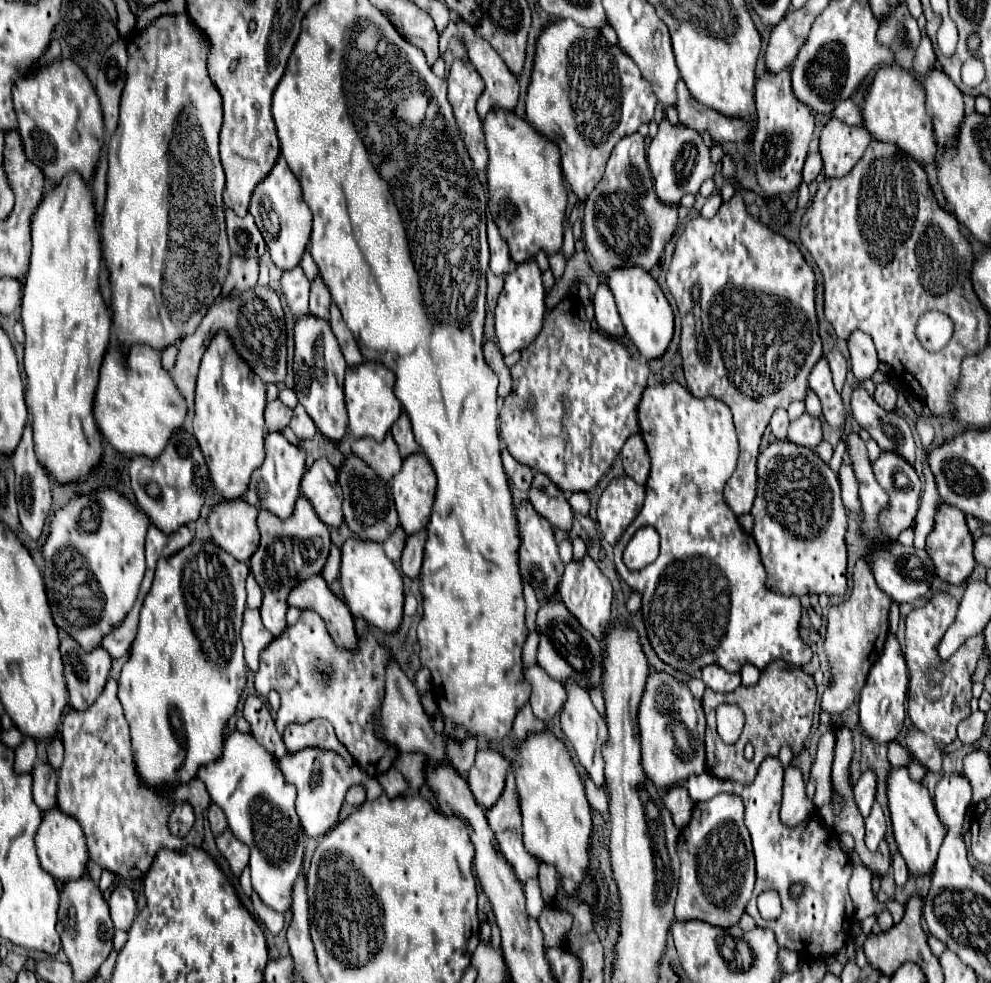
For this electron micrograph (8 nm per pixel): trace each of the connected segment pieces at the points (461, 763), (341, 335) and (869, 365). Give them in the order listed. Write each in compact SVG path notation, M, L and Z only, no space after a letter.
M467 737L461 743L447 741L447 751L449 751L449 759L453 761L455 769L471 769L475 761L475 753L477 753L477 739Z
M331 303L329 311L331 311L329 323L331 323L331 329L333 329L337 341L339 341L339 347L341 347L341 351L343 351L343 357L345 357L347 365L359 365L359 363L363 363L363 355L361 355L361 351L359 351L359 347L357 347L357 341L355 341L353 333L349 331L349 327L347 327L345 321L343 321L341 311L337 309L335 303Z
M855 331L847 343L851 353L851 371L855 379L859 381L871 379L871 375L877 371L877 365L879 365L873 339L863 331Z

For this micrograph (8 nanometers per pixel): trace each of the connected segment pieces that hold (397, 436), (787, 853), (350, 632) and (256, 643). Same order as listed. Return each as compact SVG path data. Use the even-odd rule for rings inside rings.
M403 411L401 417L397 419L397 423L391 427L391 435L393 435L393 439L395 439L397 447L399 447L401 457L407 457L407 455L411 455L411 453L419 453L421 447L417 445L415 437L413 437L411 423L409 423L409 417L407 417L405 411Z
M767 757L763 769L757 771L757 777L751 785L743 785L729 779L713 777L711 773L693 775L687 779L689 795L695 803L709 801L717 793L735 793L745 805L745 825L751 833L753 855L757 881L753 897L745 905L745 911L755 919L757 925L773 929L777 943L783 949L795 951L803 957L823 957L835 955L849 939L851 919L853 919L853 901L849 897L847 883L851 879L853 861L841 849L839 837L833 835L831 827L823 827L817 817L809 817L795 827L787 827L779 819L781 789L783 789L783 767L777 757ZM801 885L803 891L799 897L791 897L791 887ZM765 889L779 893L783 903L783 913L775 921L765 921L757 911L757 895Z
M321 575L307 577L299 585L295 585L293 591L289 593L289 605L297 609L305 607L315 609L325 621L327 631L331 633L333 641L337 641L337 645L347 649L355 647L357 639L355 639L355 625L351 611L341 599L337 599L331 593L331 589L327 587Z
M245 609L245 623L241 629L241 639L245 645L245 661L249 669L255 673L259 669L259 655L261 651L273 641L273 635L263 627L259 609Z

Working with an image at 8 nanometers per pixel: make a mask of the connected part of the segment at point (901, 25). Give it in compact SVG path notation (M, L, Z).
M901 3L899 9L895 9L887 21L879 27L877 39L891 47L895 53L895 65L901 65L905 69L913 71L913 53L919 45L921 33L917 27L917 21L907 13L905 3Z

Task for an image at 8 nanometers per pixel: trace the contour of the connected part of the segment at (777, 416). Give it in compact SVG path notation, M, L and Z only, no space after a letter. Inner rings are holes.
M783 407L775 409L773 417L771 417L771 423L769 423L773 435L777 439L787 439L787 427L789 427L789 417L787 417L787 411Z

